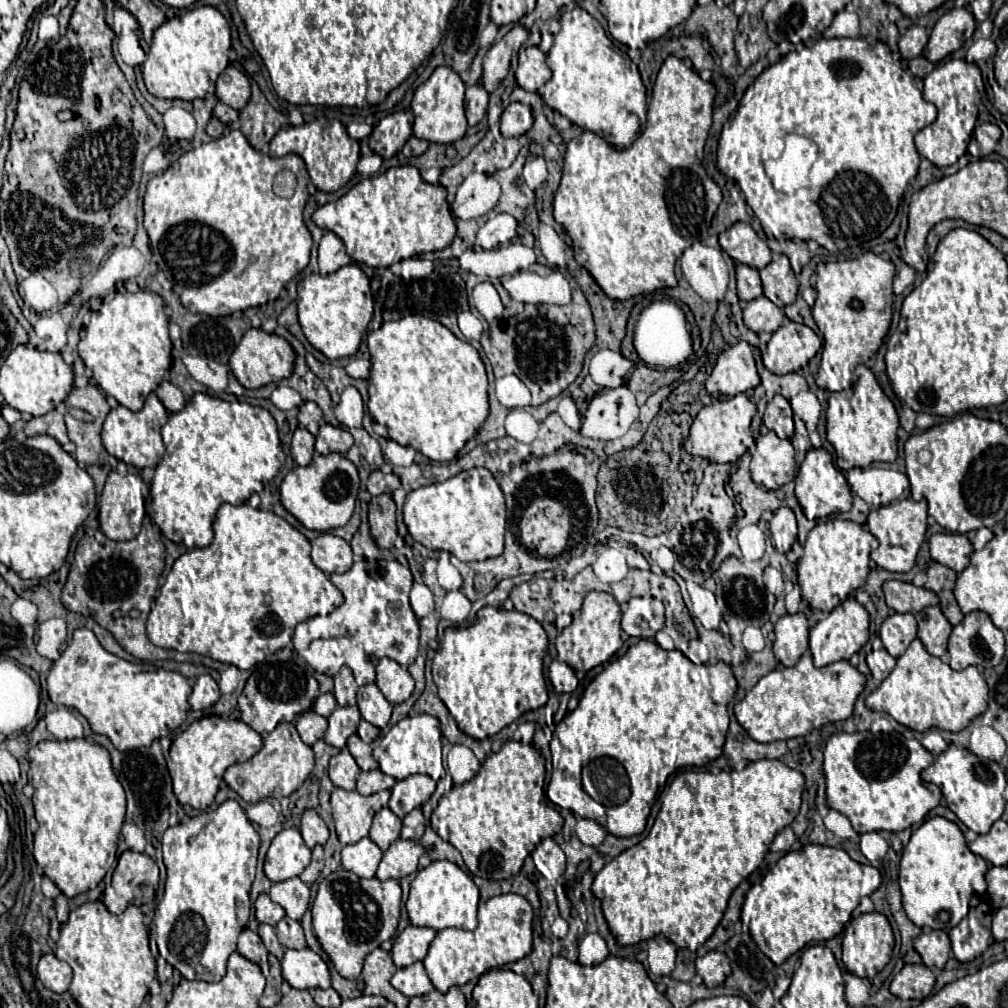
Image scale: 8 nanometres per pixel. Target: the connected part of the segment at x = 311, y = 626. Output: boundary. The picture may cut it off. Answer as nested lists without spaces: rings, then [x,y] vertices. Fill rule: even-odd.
[[[357,560],[349,572],[331,574],[331,582],[343,592],[345,602],[329,616],[309,618],[297,624],[293,634],[295,652],[313,670],[335,676],[337,670],[347,664],[353,670],[357,684],[365,686],[375,682],[375,666],[383,656],[393,658],[401,666],[409,666],[416,659],[419,648],[419,620],[409,606],[409,590],[413,584],[409,568],[401,566],[397,560],[379,560],[377,564]]]

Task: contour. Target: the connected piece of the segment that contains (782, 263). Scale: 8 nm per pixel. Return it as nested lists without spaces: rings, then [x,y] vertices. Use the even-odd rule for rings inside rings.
[[[777,254],[761,272],[761,282],[763,282],[763,294],[777,304],[779,308],[793,304],[797,298],[797,288],[799,282],[791,270],[789,258],[785,254]]]

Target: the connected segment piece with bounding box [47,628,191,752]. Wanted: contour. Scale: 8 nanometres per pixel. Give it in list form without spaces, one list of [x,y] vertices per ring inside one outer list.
[[[79,628],[75,630],[71,644],[63,650],[59,660],[53,662],[47,674],[47,692],[53,704],[75,708],[87,718],[93,732],[109,736],[111,742],[117,746],[117,750],[125,752],[125,750],[149,746],[155,738],[169,736],[175,728],[179,728],[189,712],[187,698],[191,694],[191,686],[187,678],[183,678],[179,672],[169,672],[149,664],[133,664],[115,654],[109,654],[97,642],[97,636],[91,630]]]

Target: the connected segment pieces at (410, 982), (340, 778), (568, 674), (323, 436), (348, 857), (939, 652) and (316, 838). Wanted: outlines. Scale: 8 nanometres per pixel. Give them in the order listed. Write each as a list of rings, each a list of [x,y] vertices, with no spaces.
[[[415,962],[413,966],[399,968],[395,972],[395,976],[391,978],[391,984],[393,984],[393,988],[397,988],[399,992],[403,992],[409,998],[423,996],[423,994],[435,990],[427,972],[425,972],[423,962]]]
[[[343,748],[337,756],[331,758],[329,762],[329,778],[335,786],[343,790],[355,790],[355,780],[359,776],[359,766],[355,758],[349,754],[347,748]]]
[[[553,660],[549,666],[549,680],[557,692],[573,692],[577,688],[577,676],[573,668],[565,662]]]
[[[321,422],[317,442],[315,442],[315,450],[319,454],[329,454],[329,452],[345,454],[351,446],[353,446],[353,436],[347,430],[335,428],[327,422]]]
[[[363,838],[357,844],[343,846],[341,850],[343,868],[355,872],[359,878],[373,878],[381,862],[381,856],[383,852],[371,838]]]
[[[927,606],[915,614],[919,622],[919,640],[933,656],[943,656],[947,652],[947,640],[953,626],[947,622],[939,606]]]
[[[305,810],[303,812],[299,830],[301,830],[301,836],[303,836],[303,840],[309,848],[313,848],[315,844],[325,844],[327,838],[329,838],[327,824],[323,822],[323,818],[315,810]]]

